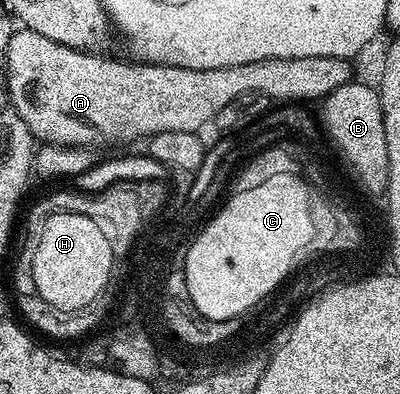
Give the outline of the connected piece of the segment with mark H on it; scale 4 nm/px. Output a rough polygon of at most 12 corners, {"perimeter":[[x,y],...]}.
{"perimeter":[[58,216],[35,239],[36,295],[87,310],[109,287],[108,234]]}

